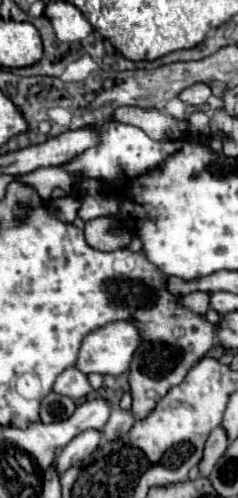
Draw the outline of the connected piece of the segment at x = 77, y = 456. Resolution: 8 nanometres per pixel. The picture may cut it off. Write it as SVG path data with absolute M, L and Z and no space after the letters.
M84 431L82 435L76 435L64 449L62 453L56 457L56 467L58 467L58 473L64 473L68 467L72 467L74 463L86 459L88 455L92 455L96 451L96 447L100 445L102 441L102 431Z

